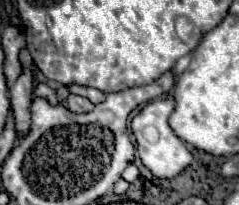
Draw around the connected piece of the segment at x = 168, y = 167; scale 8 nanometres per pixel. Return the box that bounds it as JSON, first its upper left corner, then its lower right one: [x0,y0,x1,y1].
[131,98,193,178]

